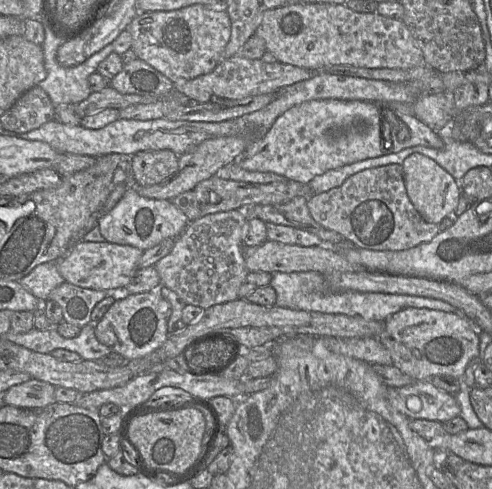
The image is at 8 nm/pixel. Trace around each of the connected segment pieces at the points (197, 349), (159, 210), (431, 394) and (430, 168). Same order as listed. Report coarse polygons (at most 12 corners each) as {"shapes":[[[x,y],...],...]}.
{"shapes":[[[224,339],[186,352],[194,368],[228,368],[234,346]],[[130,188],[98,219],[106,242],[145,251],[190,222]],[[429,380],[388,387],[390,404],[410,419],[460,416],[455,395]],[[413,153],[401,166],[407,195],[426,222],[456,210],[460,183]]]}

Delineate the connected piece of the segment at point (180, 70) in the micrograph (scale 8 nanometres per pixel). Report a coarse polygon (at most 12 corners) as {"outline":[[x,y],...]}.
{"outline":[[223,6],[138,13],[131,49],[176,84],[223,59]]}

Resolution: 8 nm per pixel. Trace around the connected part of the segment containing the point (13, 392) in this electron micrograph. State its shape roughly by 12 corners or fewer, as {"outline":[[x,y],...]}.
{"outline":[[31,378],[10,387],[4,403],[43,408],[55,402],[50,383]]}

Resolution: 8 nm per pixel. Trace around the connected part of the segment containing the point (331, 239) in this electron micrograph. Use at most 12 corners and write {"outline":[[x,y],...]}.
{"outline":[[307,198],[280,205],[250,206],[265,223],[316,235],[323,244],[344,238],[318,224]]}

